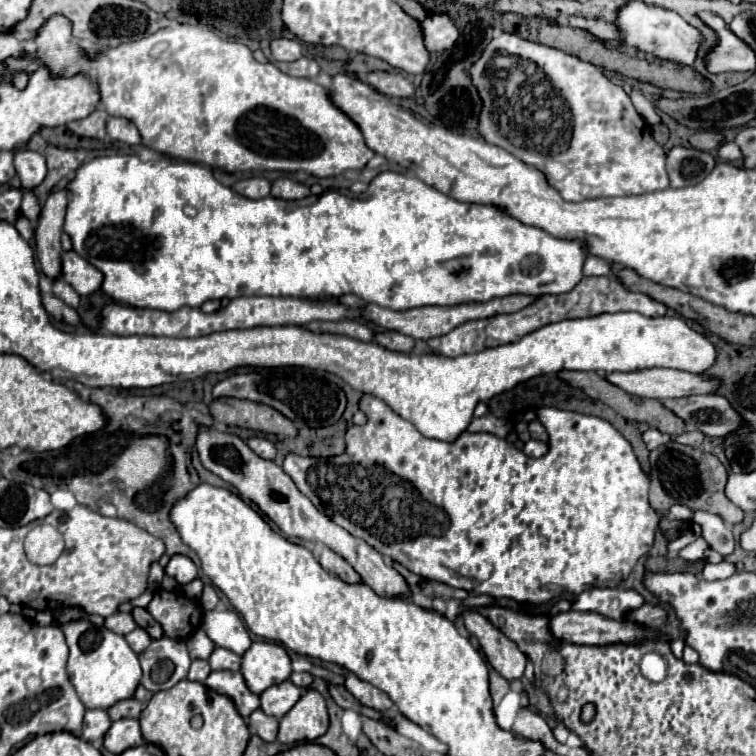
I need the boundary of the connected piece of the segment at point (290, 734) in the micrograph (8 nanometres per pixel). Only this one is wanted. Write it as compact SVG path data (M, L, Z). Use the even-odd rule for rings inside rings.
M306 690L294 708L280 720L278 742L312 742L326 734L328 724L328 710L322 694L316 690Z

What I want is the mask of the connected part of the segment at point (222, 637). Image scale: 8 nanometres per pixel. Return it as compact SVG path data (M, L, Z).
M220 608L220 610L204 612L200 626L204 628L204 632L208 634L208 638L216 646L226 648L226 650L234 650L240 656L252 644L246 624L242 622L242 618L238 616L238 612L234 612L234 610L222 610Z

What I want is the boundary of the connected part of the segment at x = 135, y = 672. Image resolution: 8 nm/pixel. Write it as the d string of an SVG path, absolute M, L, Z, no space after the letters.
M76 620L60 626L66 634L66 644L70 648L68 658L68 676L72 686L76 688L82 704L86 708L110 708L112 704L132 698L136 686L140 684L140 662L138 654L128 646L124 636L114 634L112 630L96 628L88 620Z

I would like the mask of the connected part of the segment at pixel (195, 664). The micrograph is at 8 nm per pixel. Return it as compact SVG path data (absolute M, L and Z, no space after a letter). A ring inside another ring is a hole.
M192 660L192 666L190 666L190 672L188 672L188 680L198 680L198 682L204 682L206 676L212 672L208 660Z

